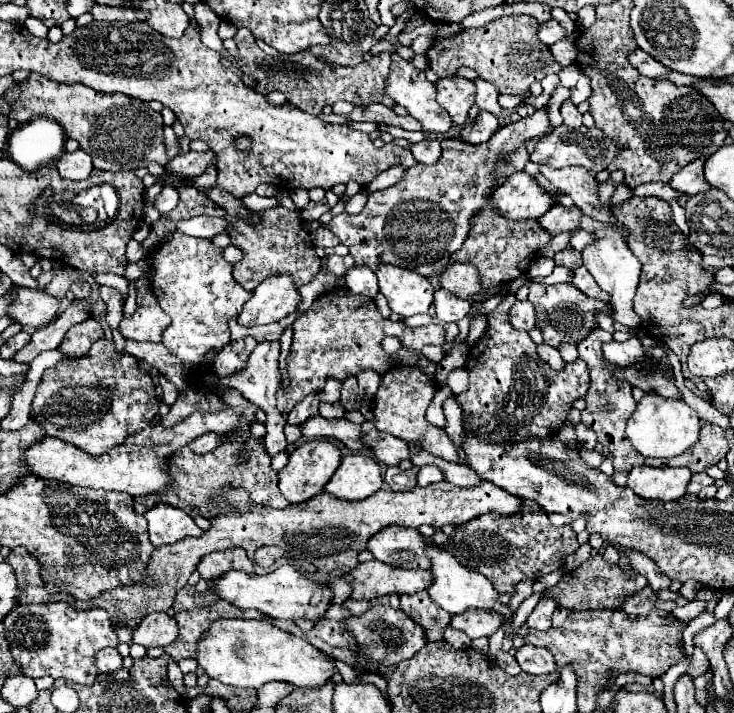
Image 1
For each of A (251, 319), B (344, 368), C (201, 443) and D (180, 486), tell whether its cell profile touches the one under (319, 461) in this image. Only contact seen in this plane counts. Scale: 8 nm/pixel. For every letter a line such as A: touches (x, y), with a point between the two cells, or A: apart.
A: apart
B: apart
C: apart
D: touches (279, 489)

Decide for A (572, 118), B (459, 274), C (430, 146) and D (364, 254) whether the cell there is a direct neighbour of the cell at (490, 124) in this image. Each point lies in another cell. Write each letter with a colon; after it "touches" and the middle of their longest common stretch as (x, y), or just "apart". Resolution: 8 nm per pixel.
A: apart
B: apart
C: apart
D: touches (478, 143)

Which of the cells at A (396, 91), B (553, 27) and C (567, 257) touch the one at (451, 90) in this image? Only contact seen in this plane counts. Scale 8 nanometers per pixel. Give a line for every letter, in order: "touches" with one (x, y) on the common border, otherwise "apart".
A: touches (441, 106)
B: apart
C: apart

